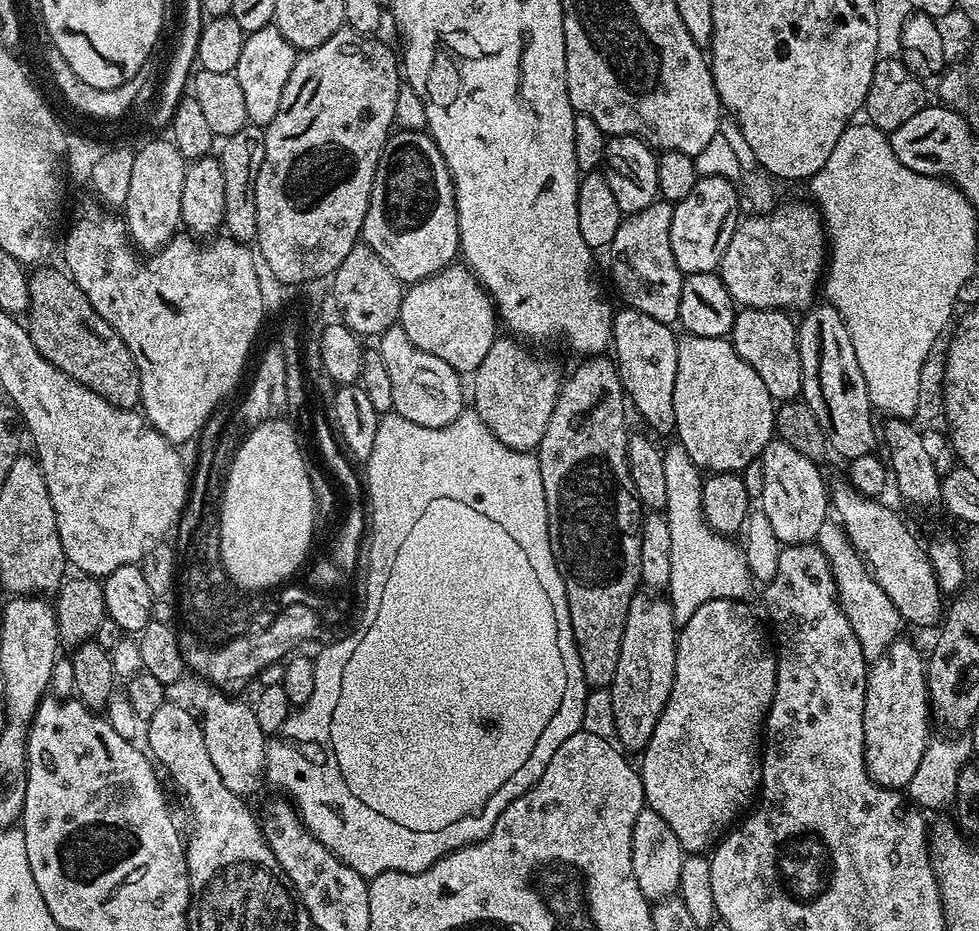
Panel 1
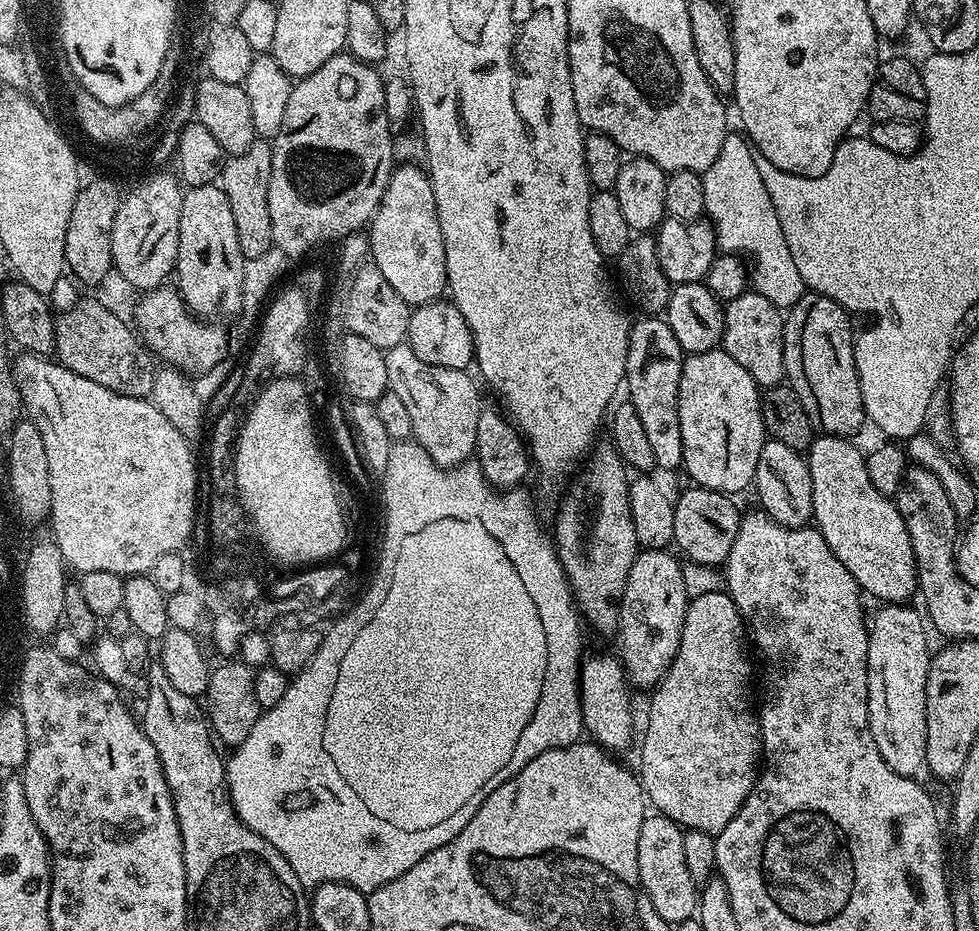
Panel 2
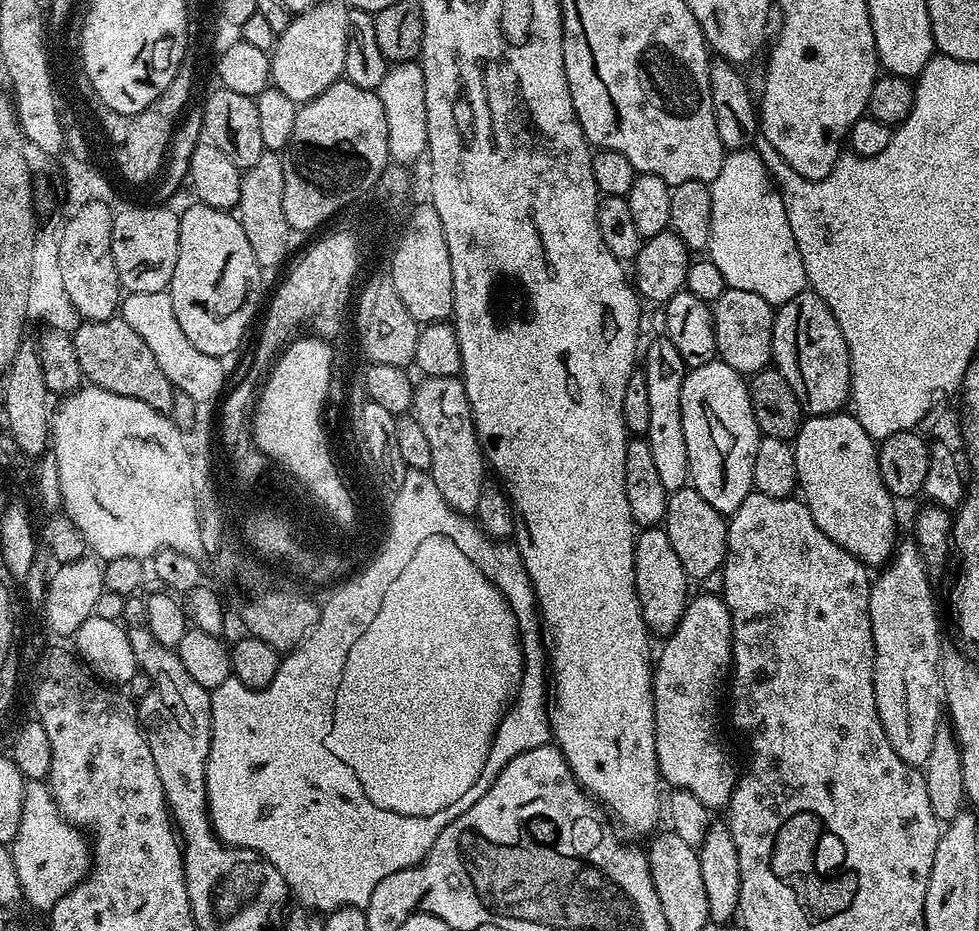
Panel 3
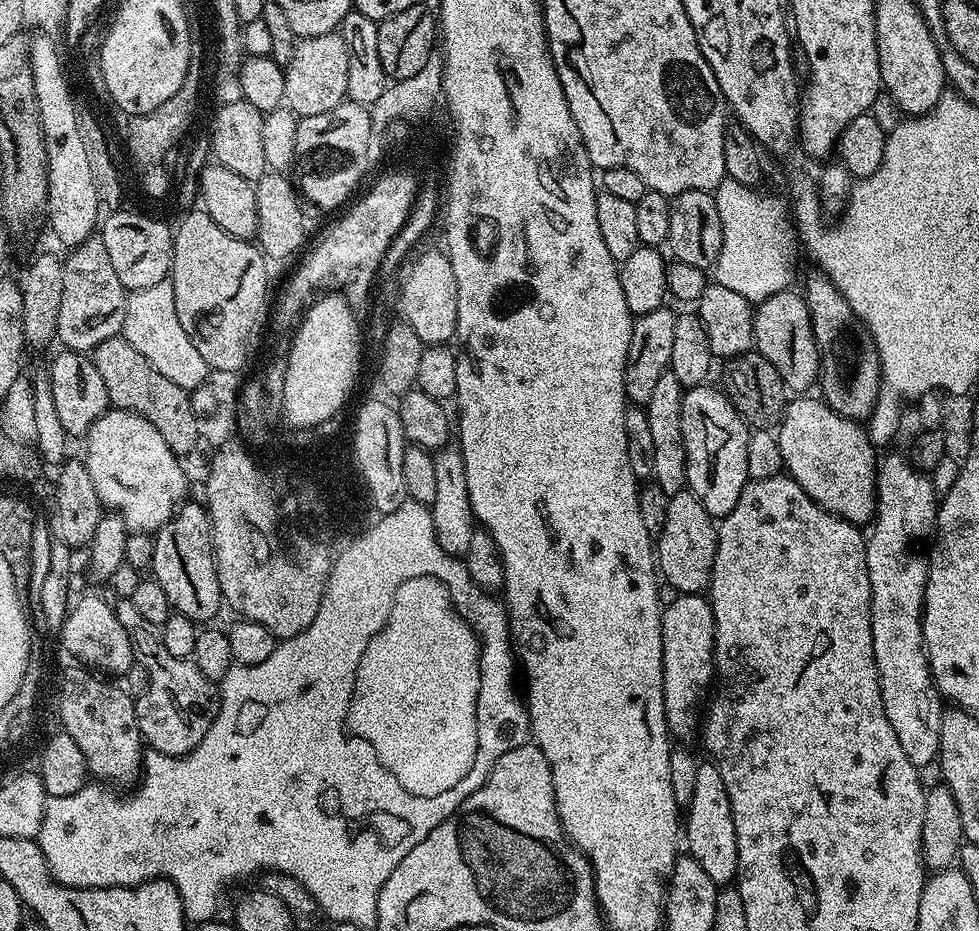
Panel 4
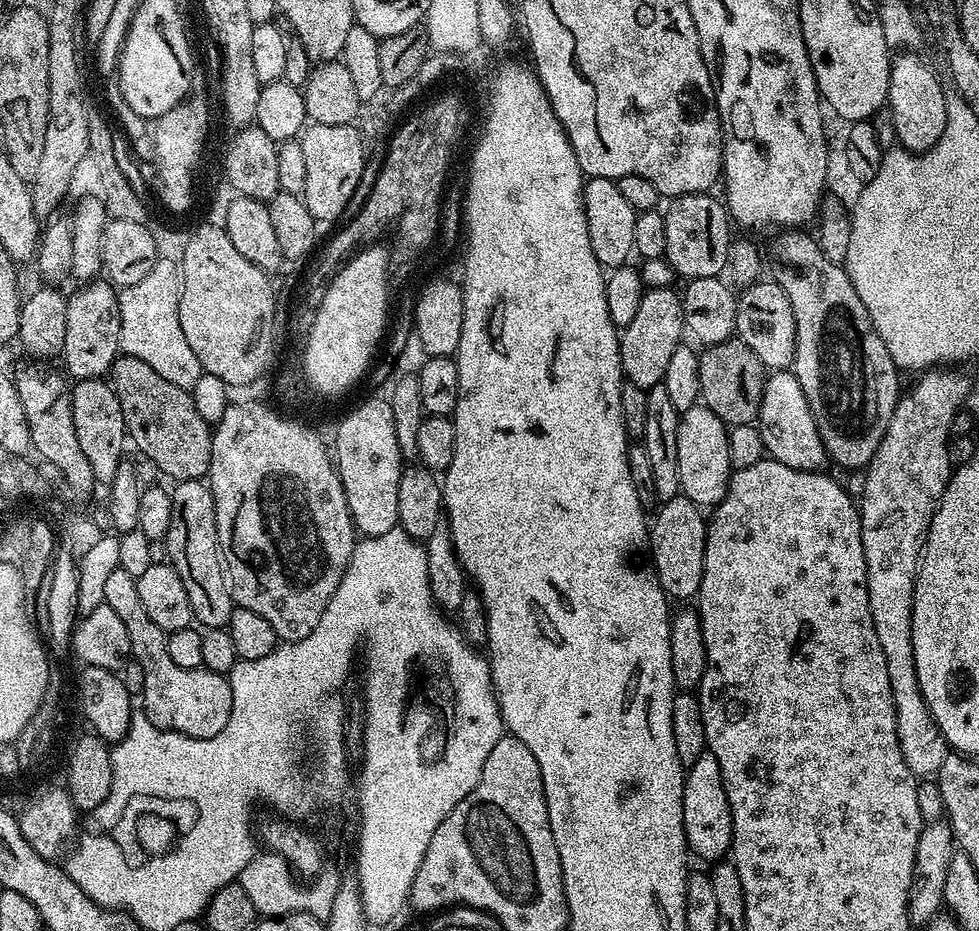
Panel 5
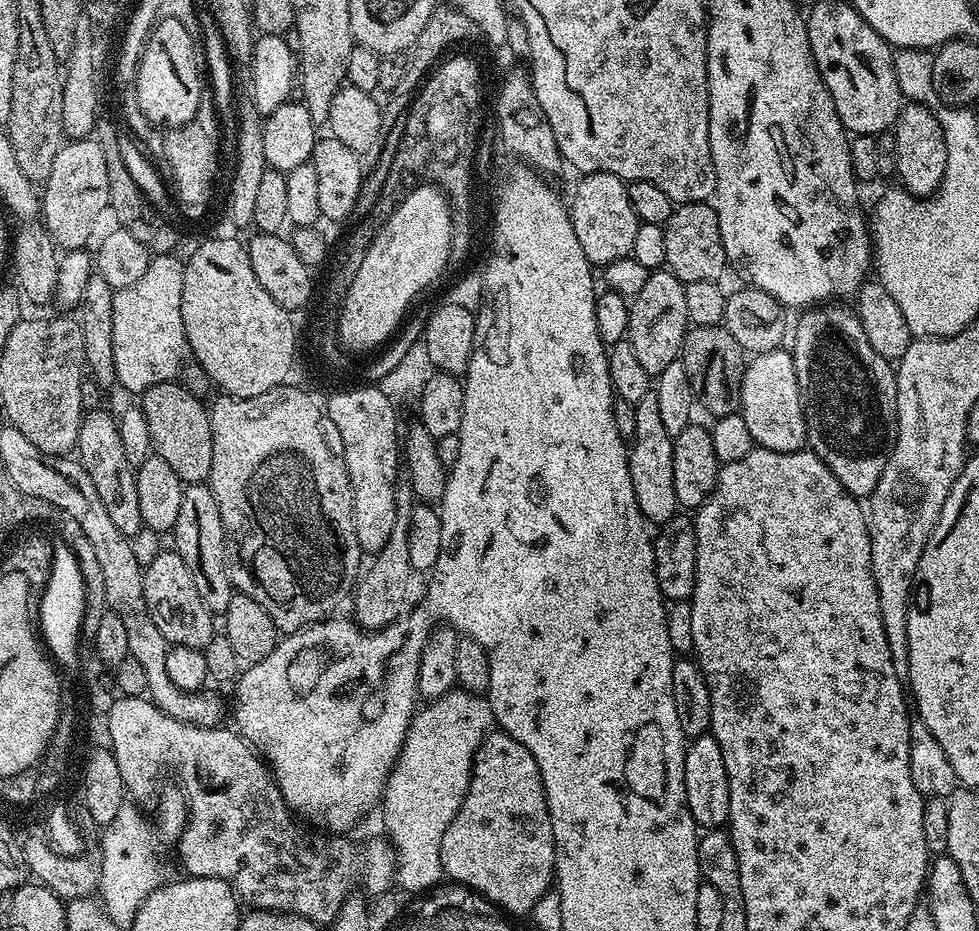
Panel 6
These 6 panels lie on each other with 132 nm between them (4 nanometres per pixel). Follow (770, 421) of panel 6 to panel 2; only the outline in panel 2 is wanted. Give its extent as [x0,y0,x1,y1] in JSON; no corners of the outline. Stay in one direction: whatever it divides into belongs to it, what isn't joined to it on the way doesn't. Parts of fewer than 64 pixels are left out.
[806,435,918,604]

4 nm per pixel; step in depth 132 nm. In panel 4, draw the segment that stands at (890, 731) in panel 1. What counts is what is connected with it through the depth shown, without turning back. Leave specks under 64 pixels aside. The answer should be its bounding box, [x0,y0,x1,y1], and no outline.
[864,452,942,766]

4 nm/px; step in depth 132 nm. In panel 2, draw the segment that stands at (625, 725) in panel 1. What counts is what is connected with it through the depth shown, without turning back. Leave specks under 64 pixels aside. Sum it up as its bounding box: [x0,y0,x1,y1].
[618,548,690,689]

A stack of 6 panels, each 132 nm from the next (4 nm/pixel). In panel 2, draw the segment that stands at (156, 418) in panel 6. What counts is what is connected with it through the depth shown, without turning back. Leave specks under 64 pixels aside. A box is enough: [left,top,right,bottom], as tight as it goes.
[55,298,157,400]

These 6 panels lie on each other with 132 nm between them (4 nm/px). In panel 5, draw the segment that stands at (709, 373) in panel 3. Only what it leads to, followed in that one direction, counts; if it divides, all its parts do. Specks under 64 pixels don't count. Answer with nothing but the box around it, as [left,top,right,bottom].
[678,406,734,506]

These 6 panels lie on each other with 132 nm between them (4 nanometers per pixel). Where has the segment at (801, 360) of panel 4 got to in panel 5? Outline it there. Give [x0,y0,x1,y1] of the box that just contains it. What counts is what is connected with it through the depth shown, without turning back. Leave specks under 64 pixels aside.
[735,282,796,370]

